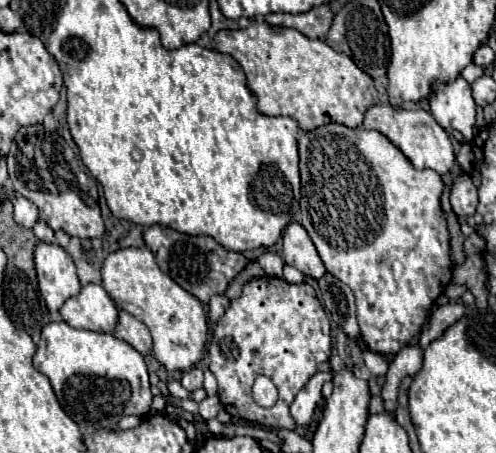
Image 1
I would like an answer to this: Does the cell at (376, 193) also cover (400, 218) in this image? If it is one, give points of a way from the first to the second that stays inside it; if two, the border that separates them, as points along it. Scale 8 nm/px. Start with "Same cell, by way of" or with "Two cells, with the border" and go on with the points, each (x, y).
Same cell, by way of (384, 221), (391, 221)

